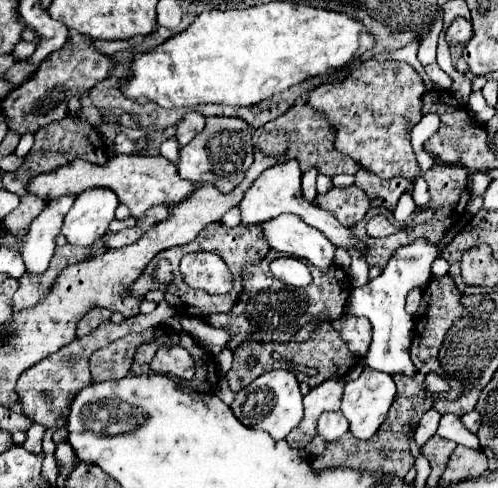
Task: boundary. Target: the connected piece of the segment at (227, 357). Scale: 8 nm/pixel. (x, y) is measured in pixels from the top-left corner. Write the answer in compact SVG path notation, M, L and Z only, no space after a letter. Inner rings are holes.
M221 350L217 354L217 364L219 364L219 372L227 374L231 368L231 360L233 360L233 352L231 350Z

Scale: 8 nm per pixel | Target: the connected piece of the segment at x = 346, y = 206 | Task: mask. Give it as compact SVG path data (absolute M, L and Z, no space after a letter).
M347 186L347 188L331 188L327 194L317 194L315 200L323 210L331 212L343 226L351 228L371 208L371 200L367 194L357 188L357 186Z

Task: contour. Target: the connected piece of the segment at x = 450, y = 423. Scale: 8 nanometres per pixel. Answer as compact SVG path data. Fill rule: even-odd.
M453 414L441 416L437 434L439 434L441 438L449 438L449 440L453 440L453 442L457 442L457 444L463 444L463 446L467 446L467 448L471 448L471 450L479 450L479 438L477 438L475 434L467 432L467 430L463 428L461 420L455 418Z

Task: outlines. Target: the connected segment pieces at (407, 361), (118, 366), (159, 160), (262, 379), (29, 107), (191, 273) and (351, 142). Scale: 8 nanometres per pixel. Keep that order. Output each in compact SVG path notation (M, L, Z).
M447 230L439 242L429 242L427 238L417 238L407 246L399 246L383 272L365 284L363 288L355 288L347 302L347 312L351 316L365 316L373 324L373 342L369 352L365 354L367 366L373 370L403 374L407 378L415 378L417 368L409 356L409 348L415 336L415 320L405 312L405 300L411 290L425 290L431 280L431 264L441 256L441 242L451 236L453 230Z
M143 332L143 334L127 334L109 346L97 350L91 356L91 374L93 382L103 382L103 380L113 380L113 378L123 378L131 372L133 364L133 354L135 348L141 342L147 342L153 338L153 332Z
M119 154L115 158L109 158L107 164L103 164L103 166L87 164L85 160L75 160L67 166L63 166L61 170L55 170L55 172L43 174L43 176L35 176L35 180L31 180L31 184L29 184L29 192L39 196L42 200L53 200L65 195L79 194L91 186L111 188L119 196L121 204L131 208L135 218L145 216L147 210L155 208L155 206L173 208L195 192L195 186L191 182L179 178L177 166L159 154L157 156L153 156L153 154L145 154L145 156Z
M273 370L261 374L247 388L235 394L231 410L245 426L265 430L275 440L283 440L303 418L303 396L299 392L299 382L289 370Z
M81 42L75 48L61 48L53 52L41 62L37 72L27 82L17 86L7 94L7 98L3 98L1 114L5 116L9 130L23 136L25 132L37 132L51 122L63 120L67 116L67 100L73 94L81 94L83 90L89 90L91 86L101 82L107 76L109 68L109 58L87 42Z
M187 254L181 264L181 274L191 288L201 288L209 294L227 294L233 288L233 274L217 254Z
M361 62L359 68L351 70L349 76L337 82L321 84L307 92L307 104L319 112L323 112L329 124L335 128L335 148L347 156L351 156L361 168L371 170L381 178L407 176L411 178L411 186L417 176L421 176L413 148L411 148L411 128L421 120L421 96L426 93L425 84L420 75L405 62Z

